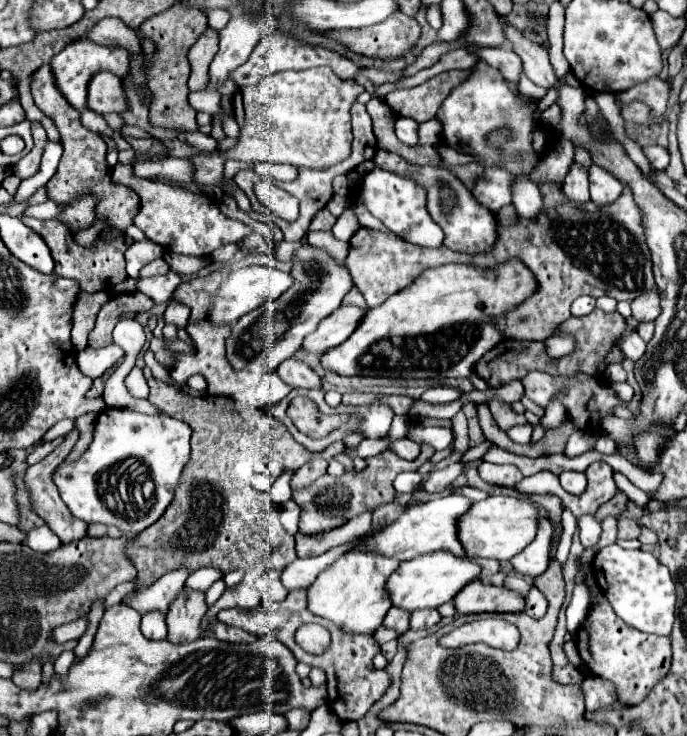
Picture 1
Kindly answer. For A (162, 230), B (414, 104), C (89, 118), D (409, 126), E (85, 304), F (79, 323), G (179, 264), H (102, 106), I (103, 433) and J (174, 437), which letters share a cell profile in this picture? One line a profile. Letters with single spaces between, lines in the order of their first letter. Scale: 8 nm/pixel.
A
B
C
D
E F
G
H
I J

